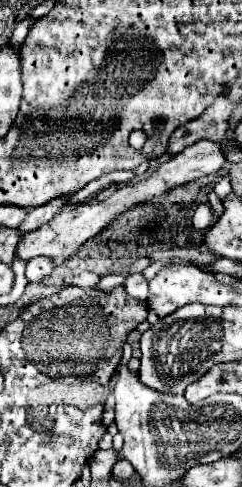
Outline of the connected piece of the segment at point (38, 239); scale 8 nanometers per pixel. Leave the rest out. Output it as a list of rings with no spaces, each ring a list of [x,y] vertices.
[[[199,140],[191,146],[187,146],[181,154],[177,154],[177,156],[169,158],[167,162],[159,164],[157,168],[149,168],[147,172],[143,172],[141,176],[135,176],[129,182],[111,184],[109,188],[101,190],[99,194],[95,194],[93,198],[89,198],[83,204],[73,204],[71,208],[67,206],[63,212],[59,212],[51,222],[47,222],[39,230],[27,232],[25,238],[19,242],[17,254],[19,254],[19,258],[23,258],[27,262],[35,256],[49,256],[49,258],[53,258],[55,264],[61,264],[71,254],[75,254],[77,248],[85,240],[89,240],[89,238],[101,234],[103,230],[107,230],[107,226],[111,226],[113,220],[117,220],[117,216],[121,216],[123,212],[129,212],[131,208],[151,200],[155,196],[163,196],[169,190],[173,190],[173,188],[177,188],[185,182],[191,182],[191,180],[207,176],[207,174],[215,174],[221,168],[221,164],[223,164],[221,148],[217,144],[213,144],[211,140]]]

